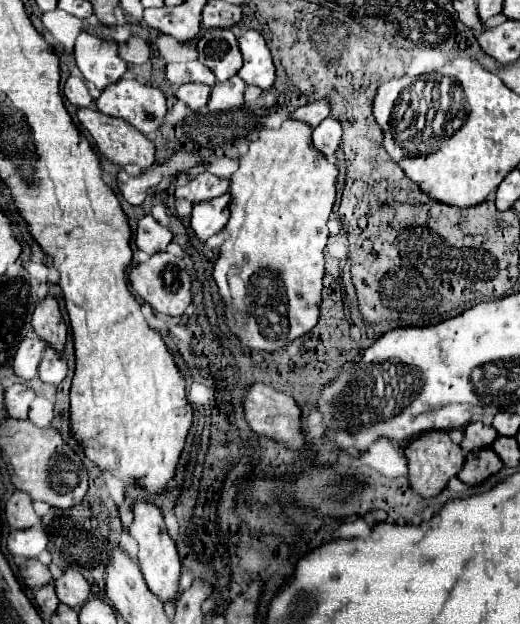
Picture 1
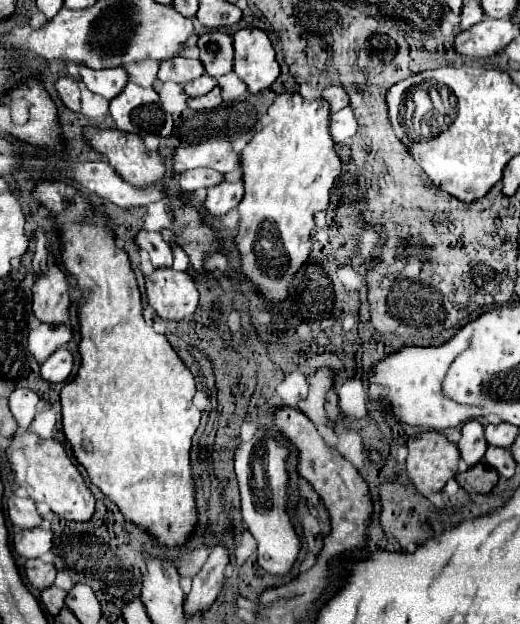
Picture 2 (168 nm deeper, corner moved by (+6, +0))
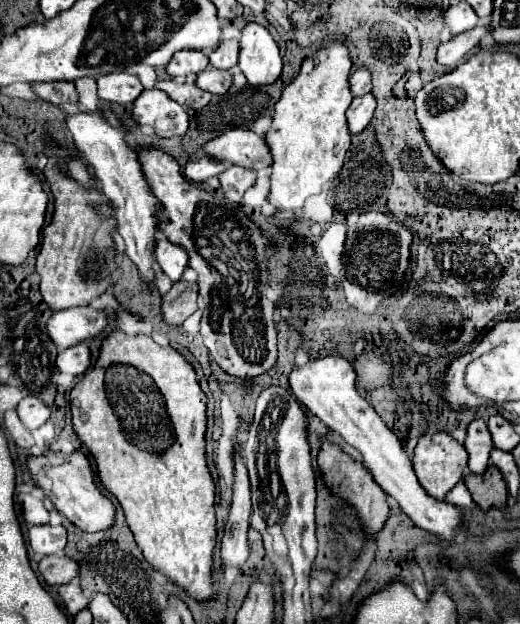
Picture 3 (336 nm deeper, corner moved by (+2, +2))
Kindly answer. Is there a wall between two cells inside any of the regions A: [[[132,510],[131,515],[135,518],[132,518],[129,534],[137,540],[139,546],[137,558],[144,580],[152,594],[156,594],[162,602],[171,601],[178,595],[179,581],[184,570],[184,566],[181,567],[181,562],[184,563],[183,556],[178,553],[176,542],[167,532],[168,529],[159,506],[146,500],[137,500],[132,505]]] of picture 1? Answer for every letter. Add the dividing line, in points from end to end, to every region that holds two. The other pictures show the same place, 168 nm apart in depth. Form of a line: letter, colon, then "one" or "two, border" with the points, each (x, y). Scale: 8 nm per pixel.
A: one

